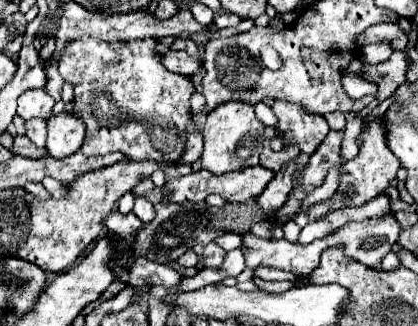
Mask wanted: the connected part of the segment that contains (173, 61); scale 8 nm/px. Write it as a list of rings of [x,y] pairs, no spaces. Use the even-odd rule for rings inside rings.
[[[169,51],[167,55],[163,55],[163,65],[173,73],[195,75],[203,63],[201,63],[201,55],[197,55],[197,59],[193,59],[185,51]]]

